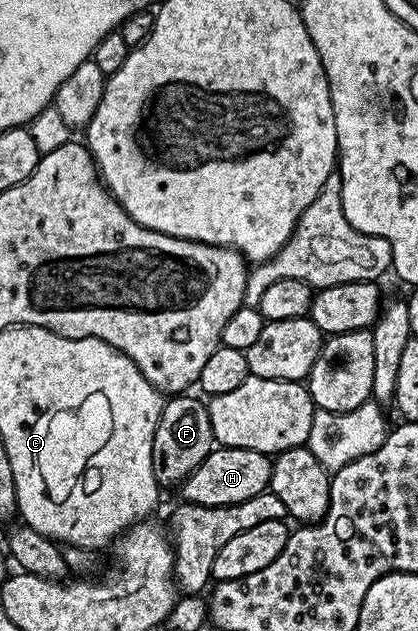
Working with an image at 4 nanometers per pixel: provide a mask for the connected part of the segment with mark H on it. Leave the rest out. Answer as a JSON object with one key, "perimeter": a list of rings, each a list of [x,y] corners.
{"perimeter":[[[242,447],[226,449],[213,448],[206,459],[179,486],[183,500],[189,505],[205,505],[206,507],[222,507],[234,503],[246,503],[246,499],[254,499],[254,495],[265,492],[270,483],[273,458],[267,453],[246,451]]]}

